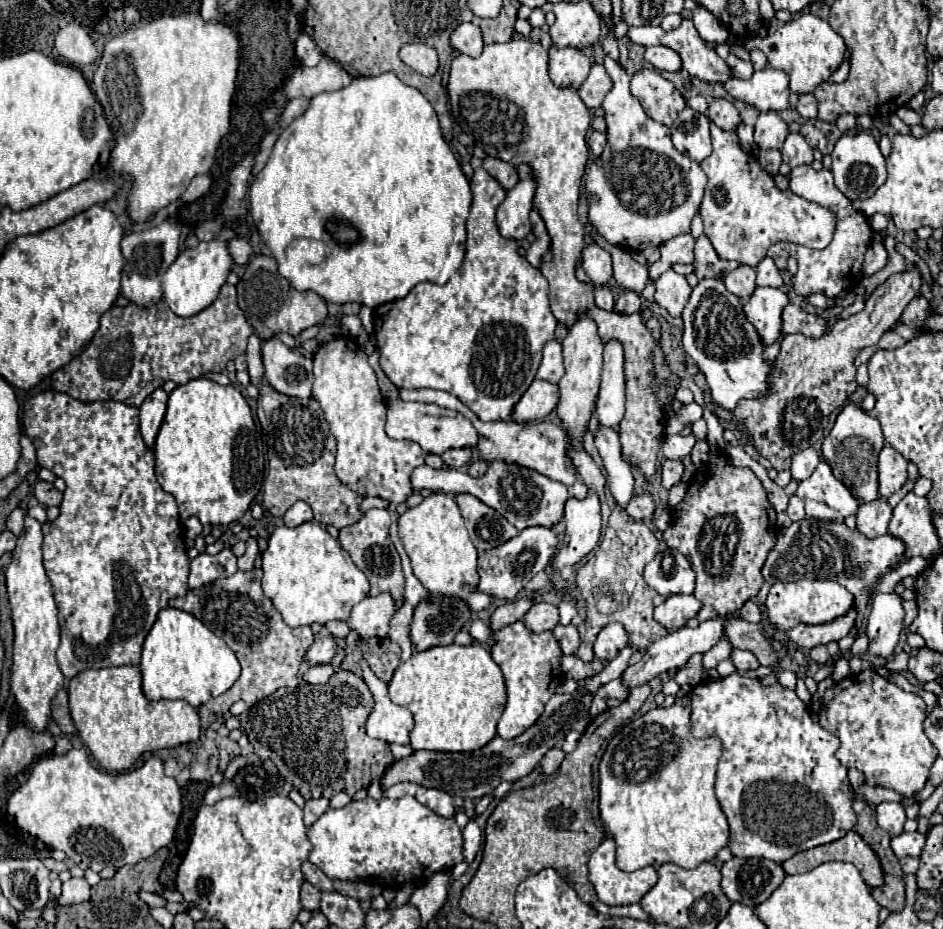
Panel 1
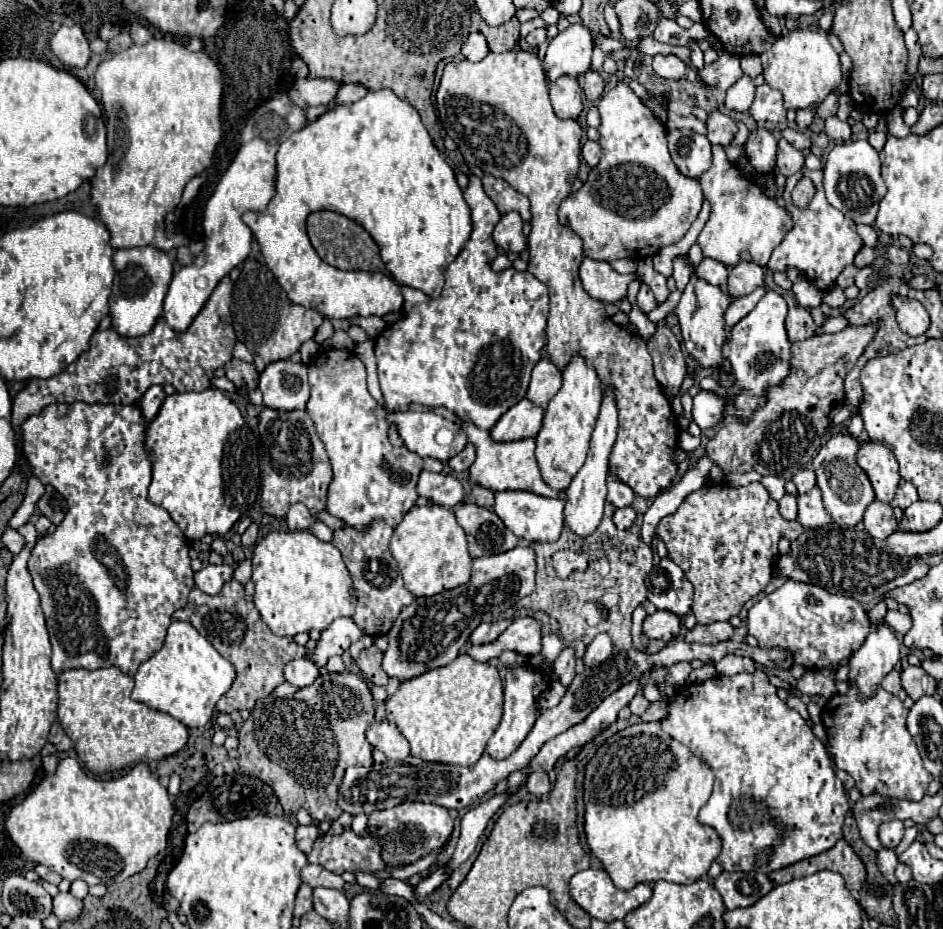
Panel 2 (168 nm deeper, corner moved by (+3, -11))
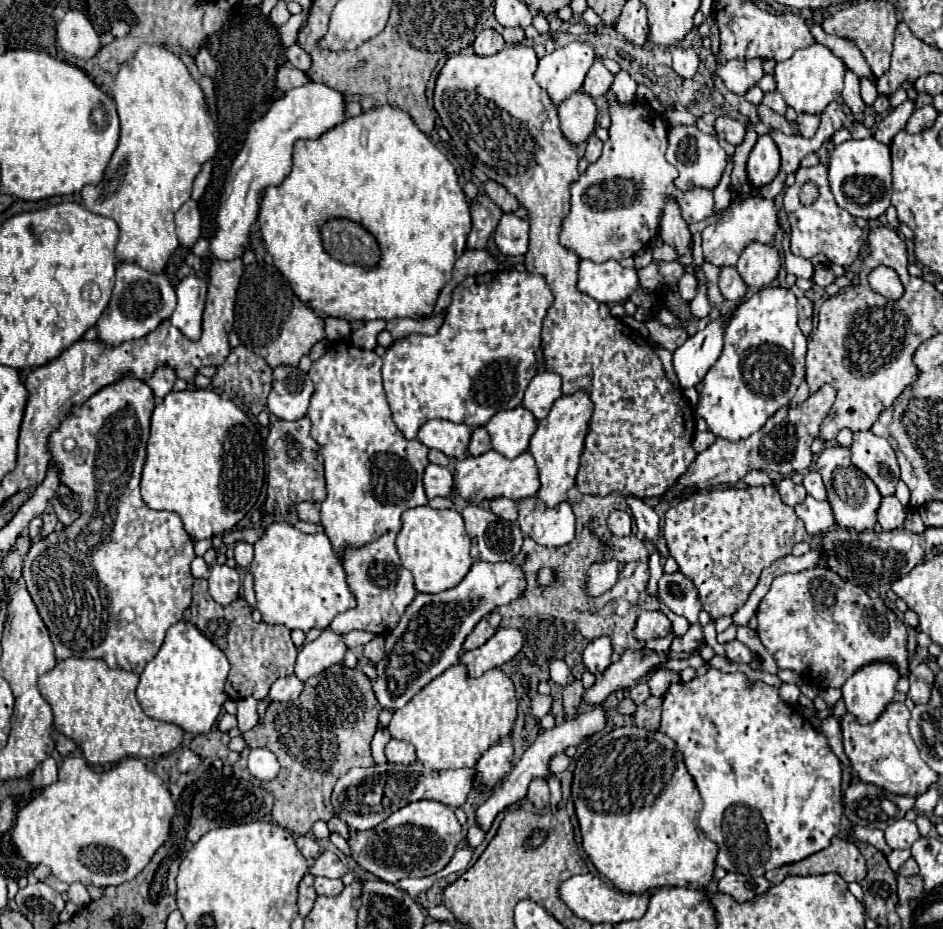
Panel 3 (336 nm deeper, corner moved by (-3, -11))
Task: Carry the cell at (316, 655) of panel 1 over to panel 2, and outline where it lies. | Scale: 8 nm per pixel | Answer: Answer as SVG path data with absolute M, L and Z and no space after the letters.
M303 657L297 659L297 661L291 661L289 665L285 665L283 669L283 675L285 675L285 681L295 685L295 687L307 687L311 685L317 675L319 675L319 669L317 665L309 665L309 661L305 661Z

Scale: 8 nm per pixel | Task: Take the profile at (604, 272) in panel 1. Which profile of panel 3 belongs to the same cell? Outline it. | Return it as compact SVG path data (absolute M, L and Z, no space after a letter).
M617 261L579 263L577 289L599 303L623 303L637 287L637 271L623 269Z

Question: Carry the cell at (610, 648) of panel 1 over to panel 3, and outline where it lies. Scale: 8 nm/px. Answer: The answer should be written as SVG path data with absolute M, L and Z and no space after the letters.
M597 637L597 639L593 639L593 641L585 647L583 663L585 663L585 667L587 667L593 675L599 675L599 673L603 673L603 671L609 667L611 655L613 655L611 639L609 639L609 637Z

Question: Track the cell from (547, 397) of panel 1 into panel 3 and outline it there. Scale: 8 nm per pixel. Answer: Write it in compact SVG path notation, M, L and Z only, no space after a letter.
M515 407L511 411L499 411L487 425L493 449L501 455L513 459L519 453L527 451L527 445L535 433L539 421L525 407Z

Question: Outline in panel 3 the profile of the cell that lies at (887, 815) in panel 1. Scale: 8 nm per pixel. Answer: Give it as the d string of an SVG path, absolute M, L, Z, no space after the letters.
M899 819L885 829L885 841L891 849L909 849L917 839L917 825L909 819Z

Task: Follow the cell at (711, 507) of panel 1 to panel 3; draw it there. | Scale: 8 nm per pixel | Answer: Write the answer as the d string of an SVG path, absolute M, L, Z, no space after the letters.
M775 485L693 493L665 513L663 537L679 571L695 583L711 619L735 615L759 583L763 569L789 555L795 543L811 541L803 521L781 501Z

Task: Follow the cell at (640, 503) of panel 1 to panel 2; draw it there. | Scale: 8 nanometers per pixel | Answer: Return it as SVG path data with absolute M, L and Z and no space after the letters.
M623 507L623 509L617 509L615 515L613 515L613 523L617 529L629 529L635 521L635 511L631 507Z

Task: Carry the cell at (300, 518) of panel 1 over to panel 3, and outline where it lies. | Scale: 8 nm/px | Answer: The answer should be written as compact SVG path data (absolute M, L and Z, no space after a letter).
M299 503L297 505L297 517L301 521L307 521L307 523L319 523L321 521L319 505L317 503Z

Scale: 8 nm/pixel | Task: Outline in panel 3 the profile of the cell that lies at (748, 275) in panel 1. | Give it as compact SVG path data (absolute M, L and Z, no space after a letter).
M751 243L739 257L737 271L743 277L745 285L751 289L763 289L773 283L781 269L779 253L773 245Z

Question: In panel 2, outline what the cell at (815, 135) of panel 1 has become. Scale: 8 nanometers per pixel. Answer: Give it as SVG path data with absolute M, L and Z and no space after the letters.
M787 127L787 129L781 131L781 135L783 135L783 139L787 139L797 149L809 149L811 147L811 139L809 139L807 133L801 133L801 131L795 131L795 129Z

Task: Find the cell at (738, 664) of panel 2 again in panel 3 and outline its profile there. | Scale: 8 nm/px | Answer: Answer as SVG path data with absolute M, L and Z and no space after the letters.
M737 639L727 643L725 645L725 653L727 653L727 659L733 661L733 663L741 663L741 665L749 665L753 661L753 653L749 651L747 645L739 643Z

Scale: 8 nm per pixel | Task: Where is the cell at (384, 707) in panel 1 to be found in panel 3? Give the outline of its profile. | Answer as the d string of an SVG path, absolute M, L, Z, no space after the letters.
M391 739L385 747L385 753L387 753L387 761L389 763L403 763L403 765L409 765L413 763L417 757L415 757L415 747L411 743L405 743L405 741L399 741L399 739Z

